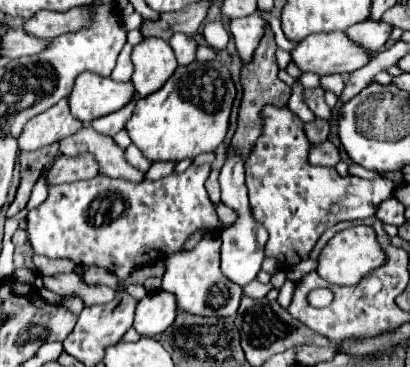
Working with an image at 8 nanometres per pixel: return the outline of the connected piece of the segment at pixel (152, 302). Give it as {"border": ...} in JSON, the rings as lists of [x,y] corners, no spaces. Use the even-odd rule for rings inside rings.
{"border":[[[151,292],[137,302],[133,328],[141,336],[157,336],[165,332],[175,320],[175,296],[169,292]]]}

